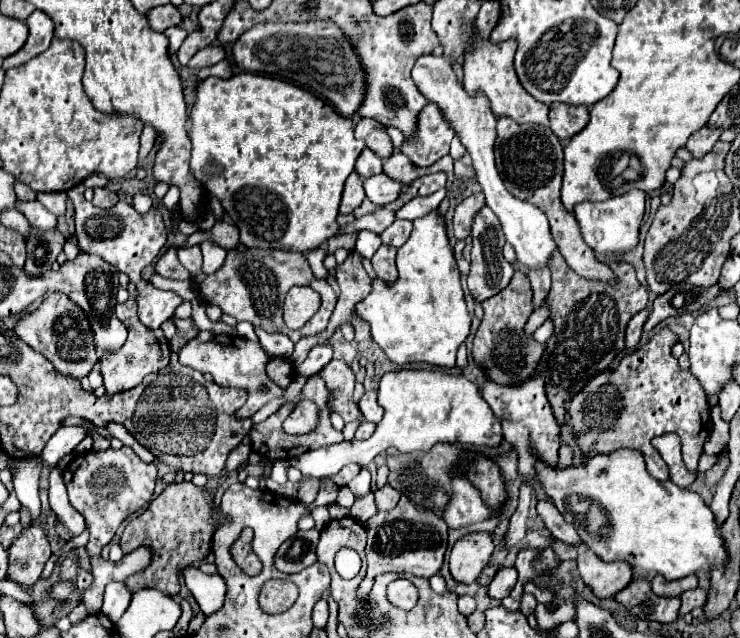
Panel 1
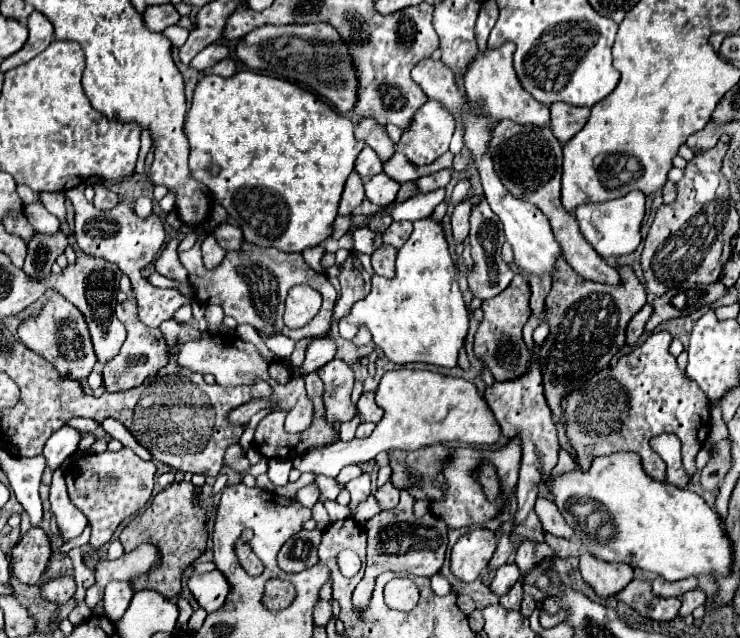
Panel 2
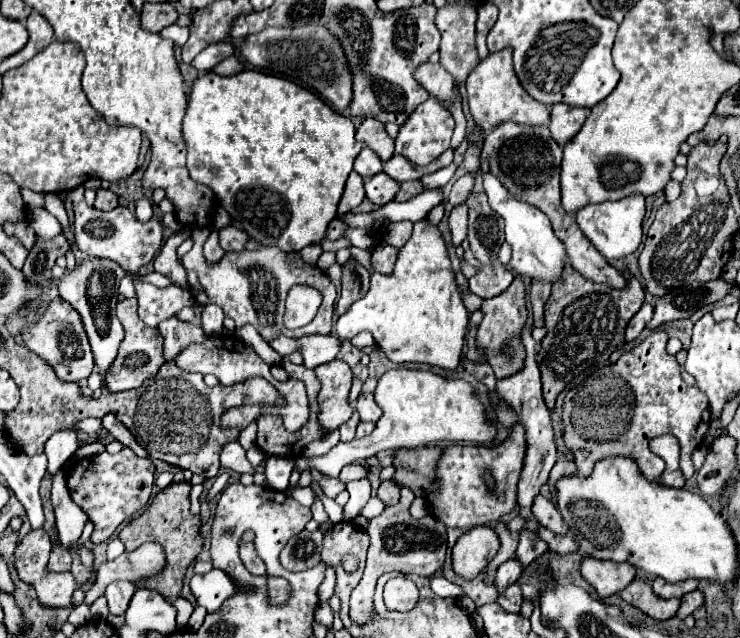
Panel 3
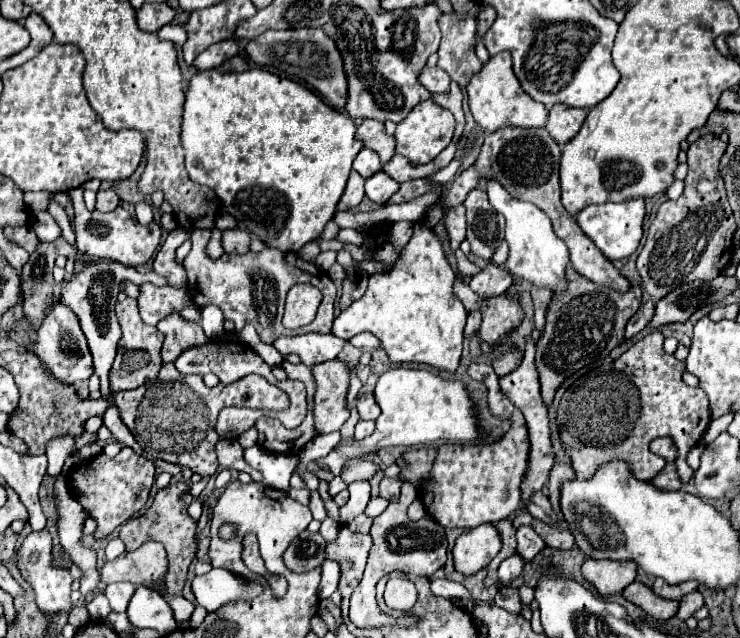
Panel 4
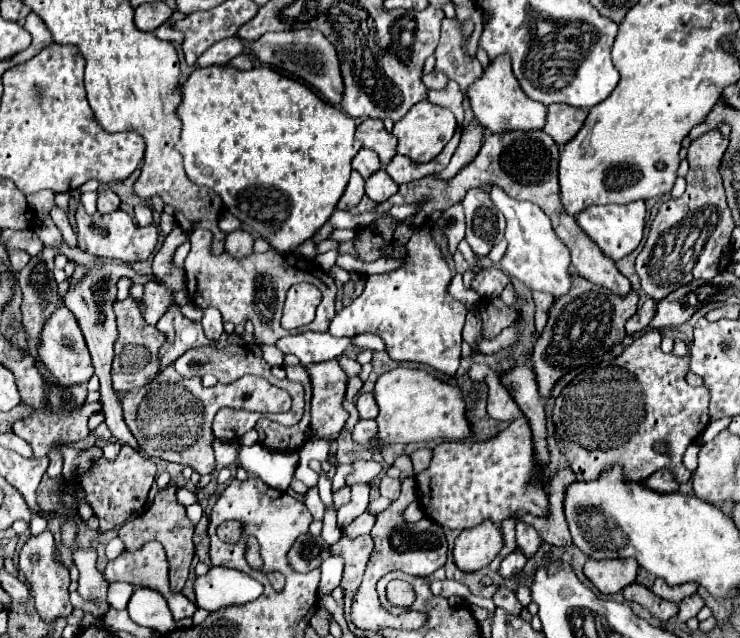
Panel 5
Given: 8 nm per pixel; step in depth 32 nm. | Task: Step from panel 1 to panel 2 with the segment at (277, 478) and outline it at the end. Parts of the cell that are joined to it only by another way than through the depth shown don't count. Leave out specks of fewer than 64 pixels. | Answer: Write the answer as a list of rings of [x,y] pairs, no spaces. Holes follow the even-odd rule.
[[[286,458],[286,460],[270,460],[268,462],[268,477],[277,487],[286,486],[289,482],[289,473],[292,467],[290,458]]]

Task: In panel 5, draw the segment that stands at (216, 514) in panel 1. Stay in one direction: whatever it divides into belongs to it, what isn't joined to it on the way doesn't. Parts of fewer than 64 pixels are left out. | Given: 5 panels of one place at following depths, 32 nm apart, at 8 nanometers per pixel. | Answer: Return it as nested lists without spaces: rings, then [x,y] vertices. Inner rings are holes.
[[[168,486],[168,488],[160,490],[156,494],[154,502],[150,504],[150,508],[144,514],[140,514],[138,518],[128,520],[118,532],[118,538],[126,544],[126,550],[138,550],[138,548],[142,548],[142,544],[146,544],[150,540],[156,540],[164,546],[164,550],[168,554],[168,562],[170,562],[168,578],[170,578],[172,592],[182,592],[186,578],[188,578],[190,562],[194,558],[194,542],[192,542],[194,524],[188,520],[186,508],[182,504],[178,504],[178,500],[176,500],[178,488],[180,486]]]

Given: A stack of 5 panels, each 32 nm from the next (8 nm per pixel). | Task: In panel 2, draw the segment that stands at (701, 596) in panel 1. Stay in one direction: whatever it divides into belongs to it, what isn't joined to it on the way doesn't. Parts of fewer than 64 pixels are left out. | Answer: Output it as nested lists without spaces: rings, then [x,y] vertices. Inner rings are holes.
[[[696,588],[696,590],[692,590],[692,592],[686,592],[680,600],[682,600],[680,618],[684,618],[684,616],[688,616],[694,608],[698,608],[698,606],[704,606],[704,604],[706,604],[706,594],[704,594],[700,588]]]

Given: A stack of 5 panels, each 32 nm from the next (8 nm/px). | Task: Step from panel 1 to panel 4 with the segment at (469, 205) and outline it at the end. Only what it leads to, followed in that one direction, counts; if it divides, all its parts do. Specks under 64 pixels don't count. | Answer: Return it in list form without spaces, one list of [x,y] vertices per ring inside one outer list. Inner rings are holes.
[[[462,204],[450,208],[448,214],[444,216],[444,224],[450,234],[450,246],[452,250],[456,250],[460,242],[466,238],[466,208]]]

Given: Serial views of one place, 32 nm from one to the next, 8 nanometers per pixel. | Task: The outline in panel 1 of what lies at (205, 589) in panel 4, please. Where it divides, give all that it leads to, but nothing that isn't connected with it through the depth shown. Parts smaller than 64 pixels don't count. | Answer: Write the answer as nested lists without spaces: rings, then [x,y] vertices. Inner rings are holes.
[[[194,566],[182,568],[180,572],[184,576],[184,582],[186,582],[188,590],[196,598],[200,610],[204,612],[204,616],[210,616],[210,614],[214,614],[222,608],[224,594],[226,594],[226,584],[218,574],[208,576]]]

